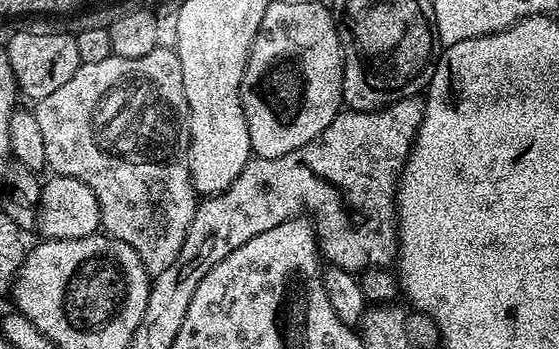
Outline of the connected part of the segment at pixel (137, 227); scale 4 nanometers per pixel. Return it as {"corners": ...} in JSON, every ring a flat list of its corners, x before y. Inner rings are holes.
{"corners":[[157,47,152,49,152,53,144,53,144,57,120,57,119,55,112,54,104,61,100,61,97,65,88,65,83,63,82,66,76,69,76,73,72,77,72,81,68,81,60,89,56,89,56,93,48,93,48,97,37,100,32,107,36,122,40,124,40,134,44,137,44,153,46,154,46,167,49,168,53,174,67,175,73,179,79,179,84,181,92,189,92,193,96,197,98,202,98,208,100,209,100,217,102,218,100,227,105,234,111,235,114,239,124,241,128,245,132,245,132,249,136,249,136,253,140,257,140,261,144,261,146,270,150,272,151,276,159,275,164,269,168,269,168,265,172,265,172,261,176,261,176,257,180,253,180,249,184,245,184,237,188,233,188,225,192,225,192,217,194,211,197,209,200,199,194,189,194,183,190,179,190,110,188,109,188,101,186,100,186,94,184,93,184,73,180,69,180,57,177,50,169,47]]}

